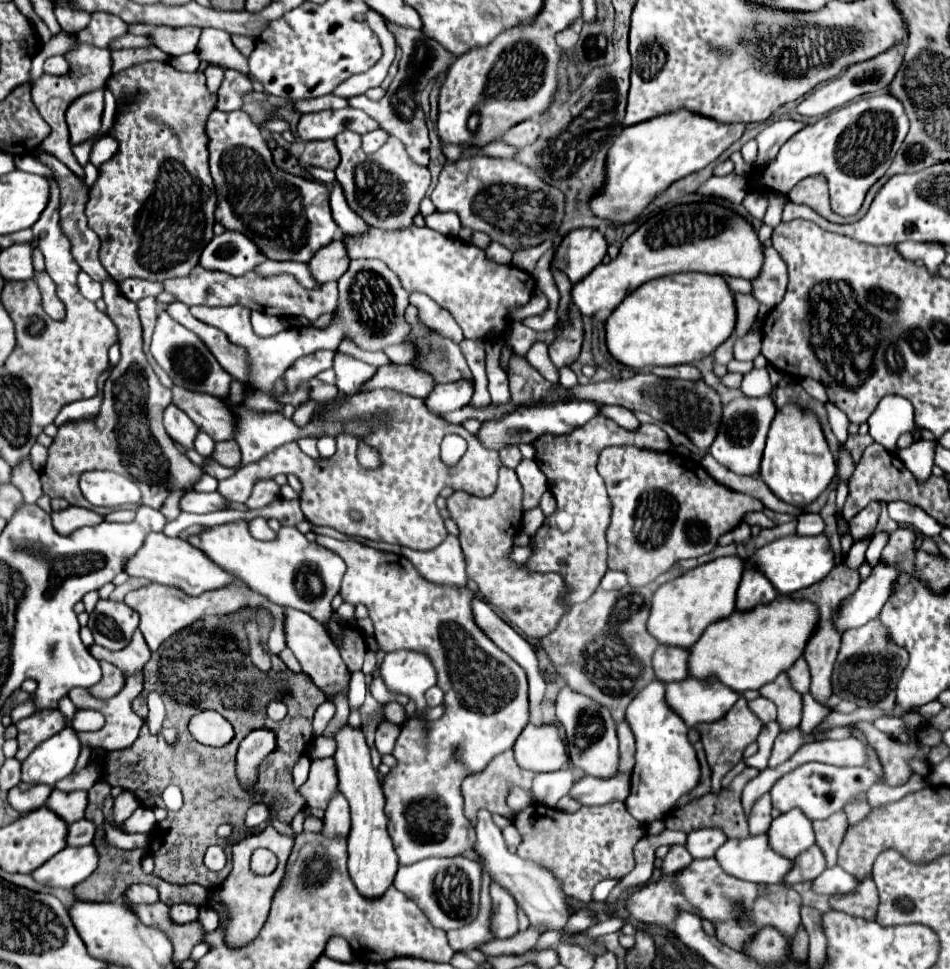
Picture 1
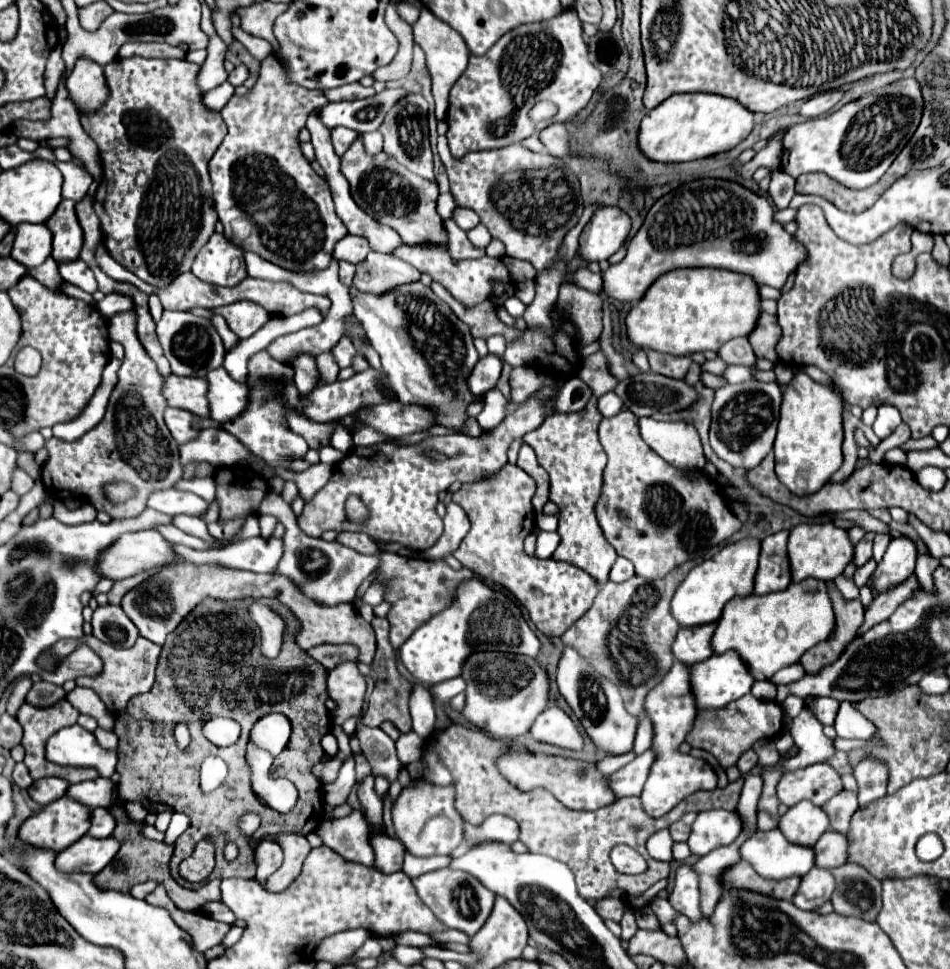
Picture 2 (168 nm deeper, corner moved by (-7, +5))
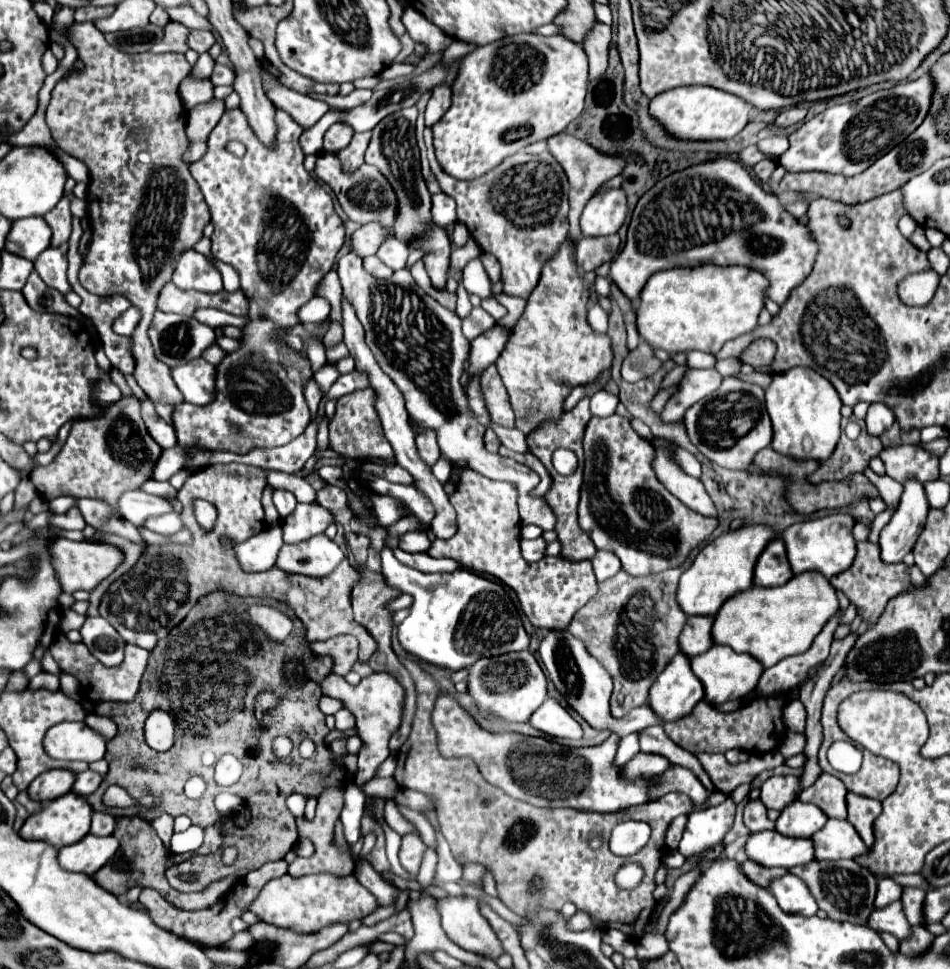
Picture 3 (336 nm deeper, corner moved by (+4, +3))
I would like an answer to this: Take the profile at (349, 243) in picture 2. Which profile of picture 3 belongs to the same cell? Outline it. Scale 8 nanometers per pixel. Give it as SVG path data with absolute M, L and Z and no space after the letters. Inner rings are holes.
M366 223L362 225L354 235L352 235L352 249L360 255L360 257L368 257L368 255L374 255L382 241L390 239L392 231L386 229L384 225L378 225L378 223Z

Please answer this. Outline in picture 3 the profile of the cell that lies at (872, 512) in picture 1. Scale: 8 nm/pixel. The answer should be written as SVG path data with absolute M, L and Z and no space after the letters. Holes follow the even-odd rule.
M869 541L857 542L857 555L854 565L830 579L830 583L842 591L850 603L856 605L856 613L860 615L862 621L868 623L868 627L874 627L878 617L882 615L882 609L892 597L898 597L904 591L920 589L928 585L928 577L914 565L908 567L904 563L886 564L880 558L880 549L878 544L872 544Z

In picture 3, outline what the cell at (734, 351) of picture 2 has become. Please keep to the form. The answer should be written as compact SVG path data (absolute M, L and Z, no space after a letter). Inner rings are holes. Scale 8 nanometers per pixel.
M688 351L686 353L686 367L688 369L706 369L706 367L714 367L716 357L710 353L702 353L702 351Z

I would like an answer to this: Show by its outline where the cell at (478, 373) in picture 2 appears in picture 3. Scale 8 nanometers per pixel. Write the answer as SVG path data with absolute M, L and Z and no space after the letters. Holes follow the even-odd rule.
M494 325L492 329L488 329L486 333L478 335L472 341L472 347L470 347L470 377L478 375L482 369L486 369L488 365L492 365L498 359L498 355L502 353L502 347L506 345L510 333L512 333L512 329Z

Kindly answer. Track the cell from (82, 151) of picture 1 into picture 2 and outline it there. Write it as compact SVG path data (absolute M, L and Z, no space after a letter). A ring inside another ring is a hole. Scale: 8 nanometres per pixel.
M73 157L67 163L53 161L53 165L57 165L59 171L61 171L61 175L63 175L63 197L79 201L87 193L91 181L93 181L89 169L77 157Z

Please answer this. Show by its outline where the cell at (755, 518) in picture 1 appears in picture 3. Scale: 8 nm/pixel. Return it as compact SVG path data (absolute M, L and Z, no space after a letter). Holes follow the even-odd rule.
M778 537L760 555L754 569L754 585L776 587L776 585L788 583L792 577L794 573L790 569L790 563L786 561L786 545Z

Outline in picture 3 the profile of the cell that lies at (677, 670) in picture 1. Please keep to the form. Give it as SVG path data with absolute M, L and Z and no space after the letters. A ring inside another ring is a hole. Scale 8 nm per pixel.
M688 617L686 627L680 635L680 651L684 651L688 657L708 651L714 645L710 637L712 623L714 617Z

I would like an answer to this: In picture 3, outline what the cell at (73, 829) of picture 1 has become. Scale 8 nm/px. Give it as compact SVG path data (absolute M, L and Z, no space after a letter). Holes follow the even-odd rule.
M94 811L94 815L92 815L92 829L90 829L92 835L100 835L100 837L112 835L114 827L116 827L116 817L112 817L110 813Z

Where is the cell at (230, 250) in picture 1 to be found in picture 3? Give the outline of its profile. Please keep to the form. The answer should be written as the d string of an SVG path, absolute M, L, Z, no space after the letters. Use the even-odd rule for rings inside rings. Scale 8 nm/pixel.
M188 249L180 255L178 265L172 275L172 283L178 285L182 291L204 291L204 293L218 293L222 291L222 277L220 271L214 269L204 255Z

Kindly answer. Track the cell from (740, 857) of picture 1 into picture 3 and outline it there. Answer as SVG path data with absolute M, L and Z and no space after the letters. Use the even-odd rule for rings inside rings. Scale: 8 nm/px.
M762 831L750 835L746 853L760 865L790 869L814 859L814 843L812 839L782 837L778 831Z

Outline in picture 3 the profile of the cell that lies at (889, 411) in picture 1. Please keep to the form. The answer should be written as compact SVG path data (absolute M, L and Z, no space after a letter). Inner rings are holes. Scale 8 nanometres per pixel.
M872 403L866 415L866 427L868 433L874 437L880 437L886 429L890 429L890 425L894 423L894 413L890 411L888 405L884 403Z

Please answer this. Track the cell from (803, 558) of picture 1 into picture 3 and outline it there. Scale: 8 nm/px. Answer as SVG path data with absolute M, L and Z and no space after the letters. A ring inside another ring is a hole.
M832 513L832 515L824 515L824 517L804 521L804 523L790 525L782 533L782 539L786 543L792 571L796 575L804 571L820 571L828 579L832 575L846 571L854 563L854 557L856 557L856 541L852 537L854 523L856 523L854 517L848 513Z

